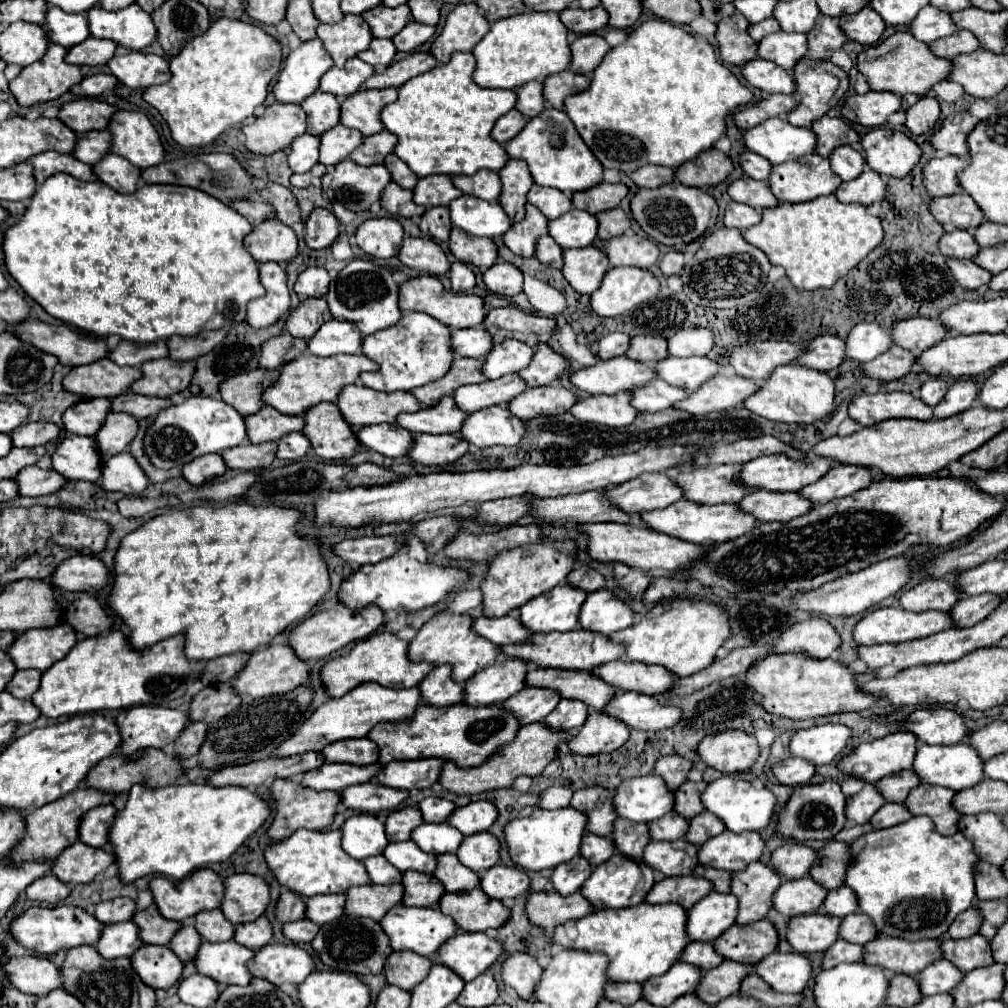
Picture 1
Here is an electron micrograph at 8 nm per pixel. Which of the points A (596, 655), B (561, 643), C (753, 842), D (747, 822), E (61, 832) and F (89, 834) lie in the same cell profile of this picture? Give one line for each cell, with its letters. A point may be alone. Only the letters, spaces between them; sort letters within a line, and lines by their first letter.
A B
C
D
E
F

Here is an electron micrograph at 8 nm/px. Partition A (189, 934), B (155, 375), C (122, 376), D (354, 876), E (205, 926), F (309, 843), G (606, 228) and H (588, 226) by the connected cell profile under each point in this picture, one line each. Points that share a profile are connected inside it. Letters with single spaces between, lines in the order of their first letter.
A
B
C
D F
E
G
H

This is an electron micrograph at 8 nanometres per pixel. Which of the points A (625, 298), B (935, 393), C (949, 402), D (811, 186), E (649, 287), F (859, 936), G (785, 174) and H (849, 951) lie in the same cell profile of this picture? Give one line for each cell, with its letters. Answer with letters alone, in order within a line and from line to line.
A E
B
C
D G
F
H

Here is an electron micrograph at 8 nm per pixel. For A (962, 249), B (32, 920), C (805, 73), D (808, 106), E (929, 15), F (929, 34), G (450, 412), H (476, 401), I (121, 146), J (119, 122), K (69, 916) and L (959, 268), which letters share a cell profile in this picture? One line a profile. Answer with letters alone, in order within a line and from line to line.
A
B K
C D
E F
G
H
I J
L

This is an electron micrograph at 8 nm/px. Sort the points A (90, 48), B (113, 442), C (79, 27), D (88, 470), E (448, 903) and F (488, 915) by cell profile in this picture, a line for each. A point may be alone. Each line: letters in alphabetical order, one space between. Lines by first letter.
A
B
C
D
E F

